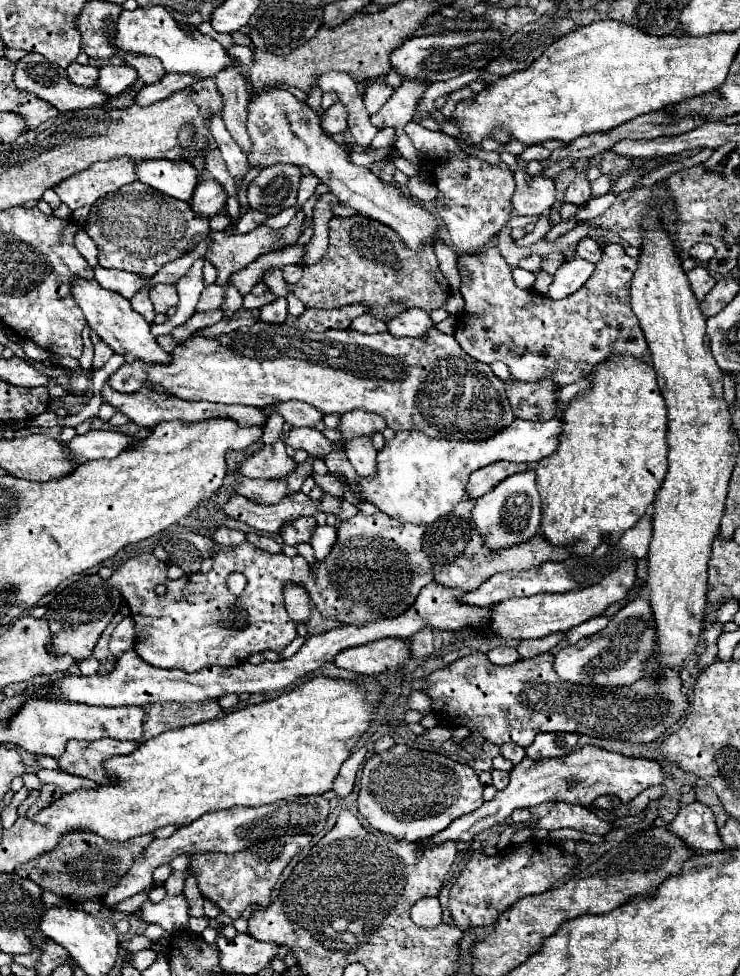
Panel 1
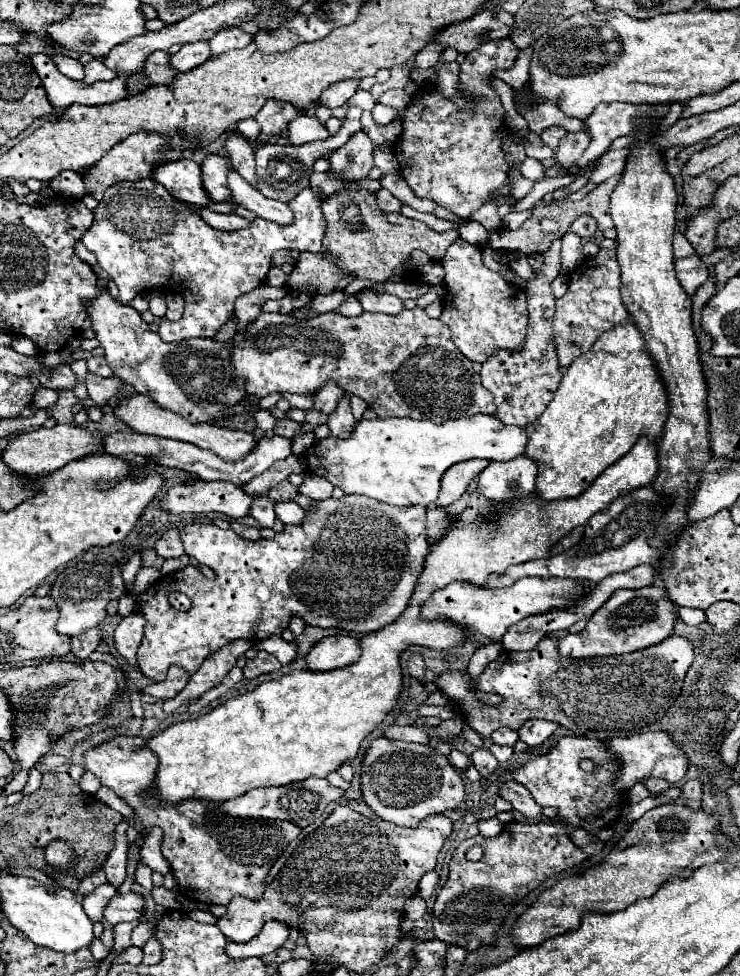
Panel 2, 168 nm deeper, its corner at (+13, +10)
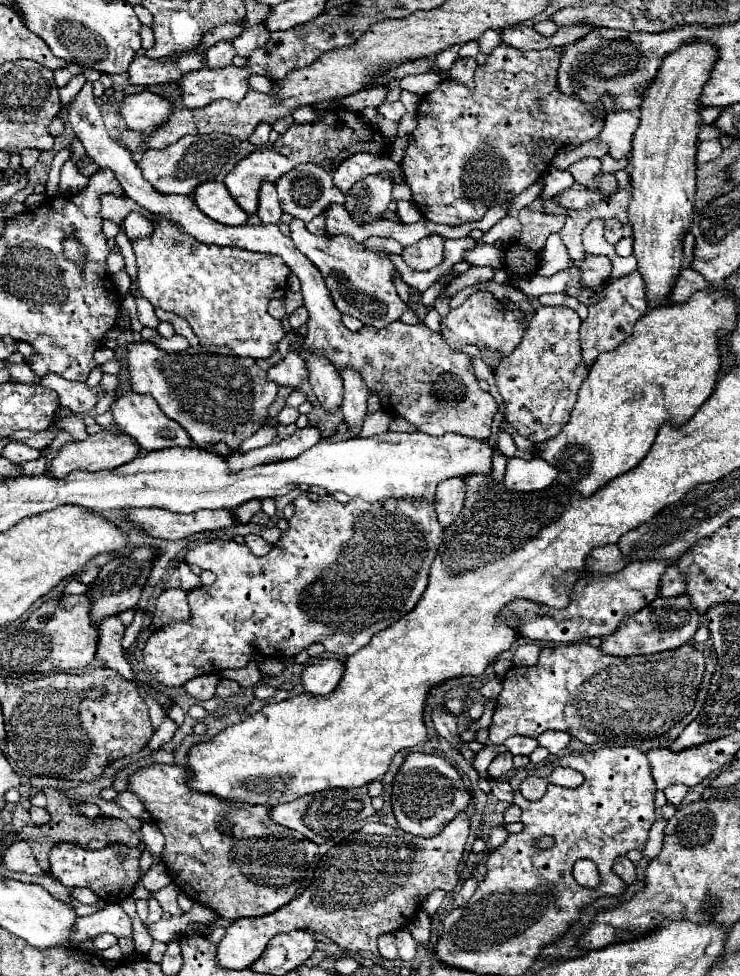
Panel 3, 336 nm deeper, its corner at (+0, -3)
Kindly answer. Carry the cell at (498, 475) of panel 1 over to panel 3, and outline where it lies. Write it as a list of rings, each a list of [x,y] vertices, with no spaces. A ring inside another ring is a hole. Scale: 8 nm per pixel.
[[[446,479],[444,483],[438,485],[436,491],[436,499],[434,499],[434,511],[436,511],[436,519],[442,527],[448,527],[458,511],[462,509],[464,503],[464,479]]]

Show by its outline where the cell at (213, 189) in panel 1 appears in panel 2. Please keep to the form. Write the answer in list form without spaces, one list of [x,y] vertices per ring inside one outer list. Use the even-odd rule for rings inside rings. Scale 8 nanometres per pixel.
[[[209,154],[201,164],[201,180],[211,202],[225,202],[231,198],[225,182],[225,170],[229,170],[229,164],[229,158],[217,154]]]

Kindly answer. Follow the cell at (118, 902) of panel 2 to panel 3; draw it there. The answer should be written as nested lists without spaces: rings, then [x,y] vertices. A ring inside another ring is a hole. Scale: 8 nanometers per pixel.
[[[118,903],[104,905],[98,913],[88,917],[76,917],[70,941],[82,945],[88,939],[94,939],[102,933],[112,933],[116,937],[132,937],[132,923]]]

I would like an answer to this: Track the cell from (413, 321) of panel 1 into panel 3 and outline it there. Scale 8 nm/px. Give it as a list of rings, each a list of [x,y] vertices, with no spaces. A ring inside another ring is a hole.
[[[292,219],[290,223],[294,245],[320,269],[326,287],[334,299],[334,305],[340,313],[352,315],[370,327],[386,327],[396,321],[404,311],[404,303],[394,287],[394,263],[390,261],[390,253],[370,251],[362,243],[356,243],[348,235],[336,237],[316,237],[312,235],[304,221]]]

